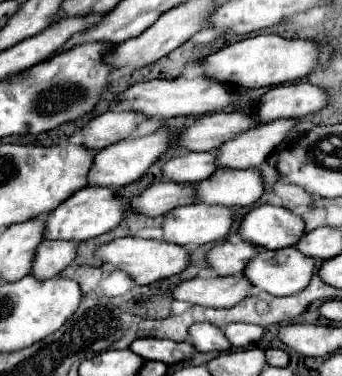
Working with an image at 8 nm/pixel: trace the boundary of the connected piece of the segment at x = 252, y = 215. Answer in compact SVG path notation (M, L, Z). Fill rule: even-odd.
M263 204L253 208L239 226L239 234L245 242L261 246L265 250L281 250L295 246L305 234L305 222L289 208Z

